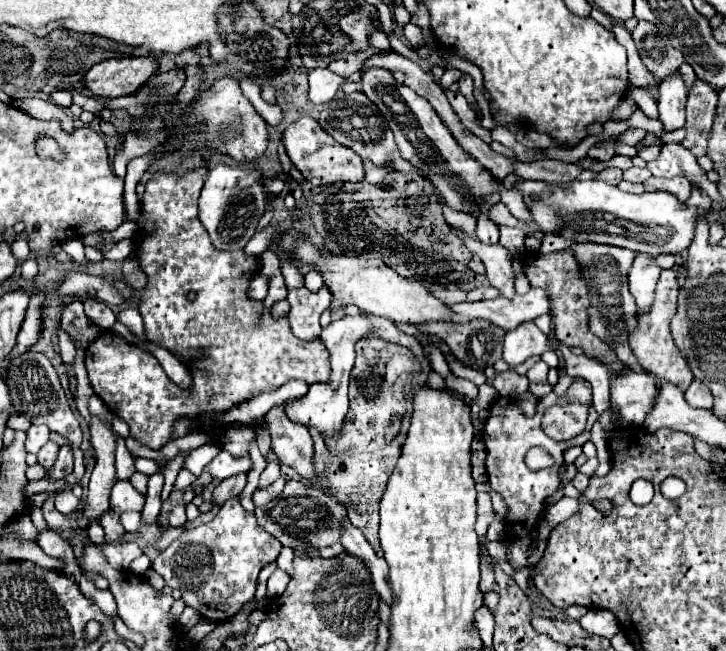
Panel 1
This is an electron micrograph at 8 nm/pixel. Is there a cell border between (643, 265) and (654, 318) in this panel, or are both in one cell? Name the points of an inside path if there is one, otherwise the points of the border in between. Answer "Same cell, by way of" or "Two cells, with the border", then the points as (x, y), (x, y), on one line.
Two cells, with the border (638, 314), (646, 314), (646, 312), (653, 306), (653, 303), (655, 302), (656, 286), (661, 274), (661, 269)

